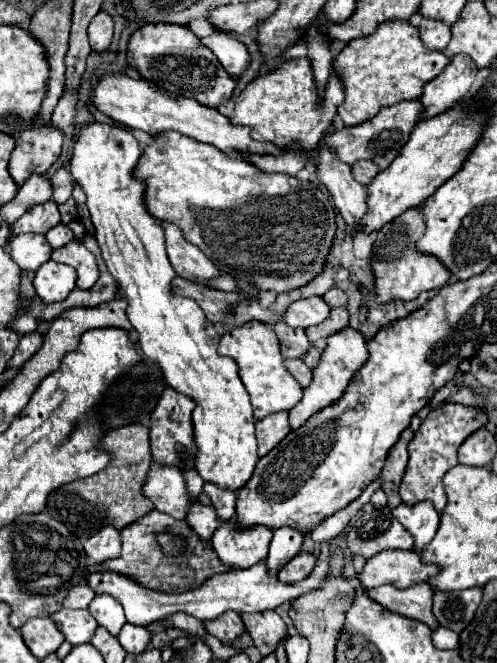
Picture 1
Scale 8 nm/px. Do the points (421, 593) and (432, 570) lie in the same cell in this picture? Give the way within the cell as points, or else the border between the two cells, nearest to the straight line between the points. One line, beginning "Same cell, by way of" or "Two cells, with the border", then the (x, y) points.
Two cells, with the border (362, 589), (377, 588), (378, 586), (383, 586), (386, 584), (395, 586), (396, 588), (406, 589), (414, 584), (429, 583)

